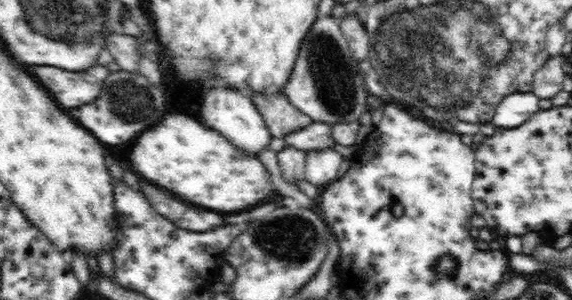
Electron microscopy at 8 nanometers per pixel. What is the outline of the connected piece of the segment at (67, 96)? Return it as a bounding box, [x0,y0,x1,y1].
[31,64,110,107]

